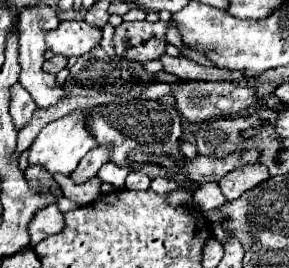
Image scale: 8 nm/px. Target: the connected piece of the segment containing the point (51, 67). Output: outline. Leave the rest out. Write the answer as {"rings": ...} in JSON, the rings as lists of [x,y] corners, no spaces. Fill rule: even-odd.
{"rings":[[[54,55],[52,59],[48,59],[48,61],[44,61],[44,65],[42,65],[42,69],[46,71],[46,73],[52,73],[52,75],[56,75],[64,65],[68,63],[68,59],[64,57],[64,55]]]}

